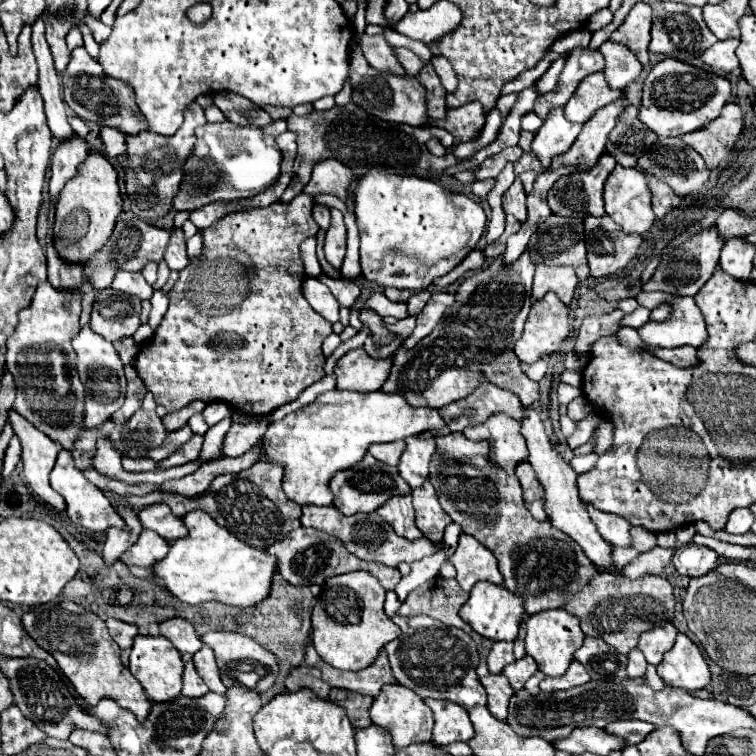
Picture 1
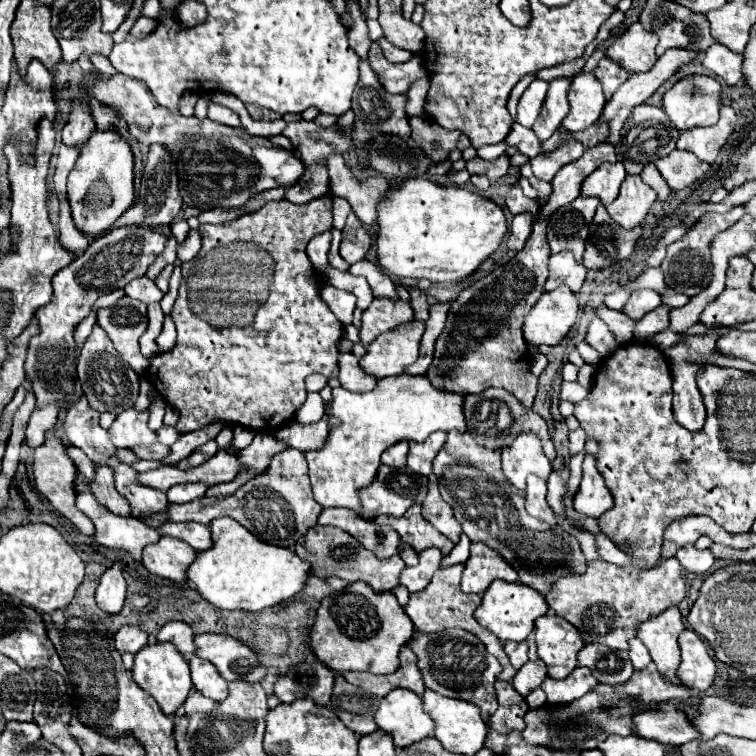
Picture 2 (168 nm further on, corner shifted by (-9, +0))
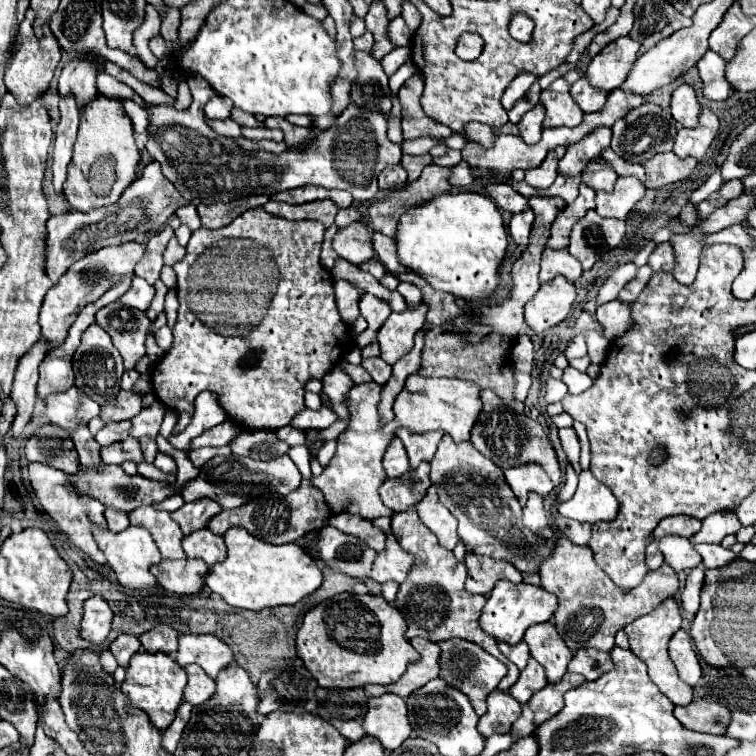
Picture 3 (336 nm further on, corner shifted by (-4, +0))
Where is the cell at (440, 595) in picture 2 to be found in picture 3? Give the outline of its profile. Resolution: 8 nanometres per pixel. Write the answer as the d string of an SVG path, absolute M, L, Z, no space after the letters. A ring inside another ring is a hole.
M407 508L399 514L395 514L391 518L391 526L393 526L393 532L397 534L401 548L405 552L409 552L415 560L413 570L409 572L405 582L401 584L401 588L397 592L397 600L395 600L397 610L403 614L403 618L409 626L405 636L409 640L411 638L427 638L431 642L461 638L461 640L469 640L469 642L481 646L485 652L495 656L497 660L501 660L507 666L507 676L497 686L499 690L507 692L517 682L519 668L499 652L497 640L481 630L479 616L481 616L481 610L483 610L487 598L473 596L465 590L465 564L459 562L453 556L453 552L439 546L437 536L425 528L425 524L419 520L415 508Z

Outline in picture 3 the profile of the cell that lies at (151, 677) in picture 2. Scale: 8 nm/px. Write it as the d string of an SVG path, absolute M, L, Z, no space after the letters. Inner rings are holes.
M137 652L131 658L131 664L127 668L127 676L121 684L121 692L127 696L127 704L143 710L149 716L151 724L163 732L165 728L171 726L171 722L175 718L175 710L183 702L185 684L187 684L185 670L179 668L179 664L175 664L175 660L171 656L161 654L161 652L157 652L157 654Z

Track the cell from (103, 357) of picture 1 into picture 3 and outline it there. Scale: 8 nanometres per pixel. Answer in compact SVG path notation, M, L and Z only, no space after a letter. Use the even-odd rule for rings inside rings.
M91 324L83 332L81 344L73 354L73 372L75 372L75 386L87 392L87 396L91 396L97 404L103 404L107 396L115 396L115 392L119 392L121 376L123 376L123 362L109 334L99 324Z

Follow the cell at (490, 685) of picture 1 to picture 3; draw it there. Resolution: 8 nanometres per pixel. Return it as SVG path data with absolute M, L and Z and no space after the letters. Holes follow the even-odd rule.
M491 692L487 706L487 714L479 718L479 732L485 738L491 734L507 734L511 724L521 716L521 704L507 692Z

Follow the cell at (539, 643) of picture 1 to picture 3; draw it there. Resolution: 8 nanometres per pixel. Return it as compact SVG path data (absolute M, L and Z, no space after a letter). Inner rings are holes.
M543 622L527 628L525 642L529 644L531 656L545 668L547 680L551 684L559 682L567 672L567 664L571 662L573 652L555 632L555 626L551 622Z

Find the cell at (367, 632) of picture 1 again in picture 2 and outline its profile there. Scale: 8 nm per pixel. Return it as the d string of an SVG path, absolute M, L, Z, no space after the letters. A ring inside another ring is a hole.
M358 580L348 584L342 592L334 592L322 600L316 612L314 628L310 632L310 646L318 660L336 672L360 670L370 674L392 674L398 668L398 652L412 638L412 634L414 624L406 616L402 606L396 602L396 596L392 592L374 592L370 584Z

